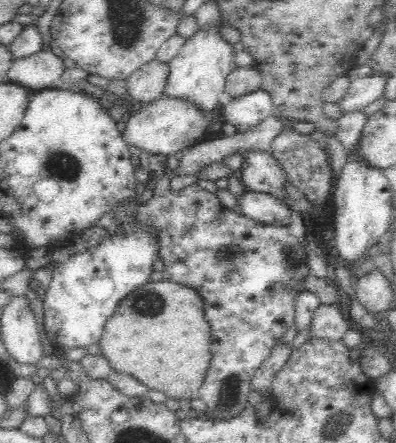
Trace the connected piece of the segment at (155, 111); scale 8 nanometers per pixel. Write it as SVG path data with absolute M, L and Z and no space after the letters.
M163 96L153 102L143 103L143 106L144 108L140 112L133 113L133 115L129 117L125 123L123 132L121 132L123 141L125 141L129 147L134 146L143 153L147 152L163 156L167 156L168 154L173 155L174 153L179 152L179 150L184 151L189 147L192 147L199 138L201 138L202 143L203 133L218 133L219 136L217 138L224 136L222 126L224 125L226 118L221 114L220 108L213 110L211 113L201 113L201 111L197 111L197 107L195 107L193 103L189 103L189 101L181 101L181 99L175 97Z

